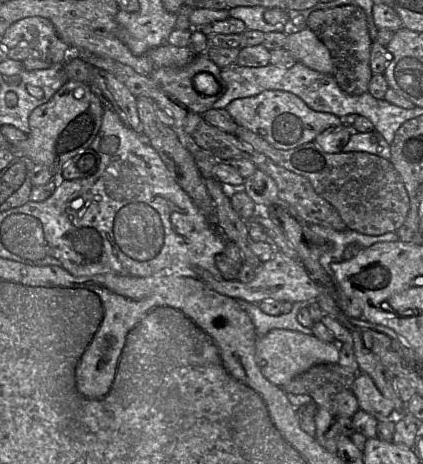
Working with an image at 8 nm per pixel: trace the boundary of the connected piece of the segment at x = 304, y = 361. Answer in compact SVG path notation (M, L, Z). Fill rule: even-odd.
M273 329L256 341L256 359L263 375L273 384L283 387L313 366L339 363L340 348L314 335L307 335L286 329Z

